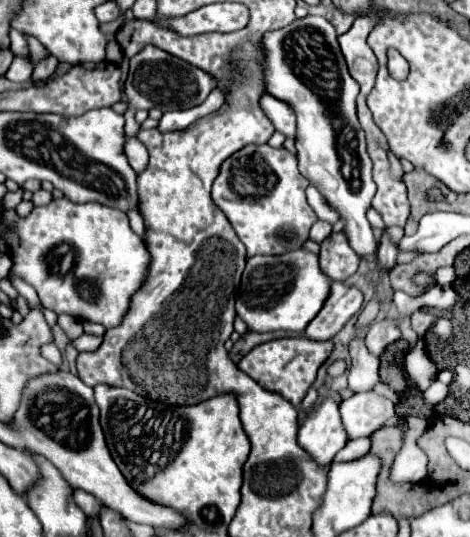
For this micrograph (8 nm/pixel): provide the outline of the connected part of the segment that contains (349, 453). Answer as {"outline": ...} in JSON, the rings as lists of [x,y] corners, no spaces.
{"outline":[[[362,437],[362,439],[354,439],[348,441],[342,451],[338,451],[338,455],[334,457],[336,463],[344,463],[344,461],[352,461],[352,459],[360,459],[362,455],[366,455],[370,449],[370,439]]]}

